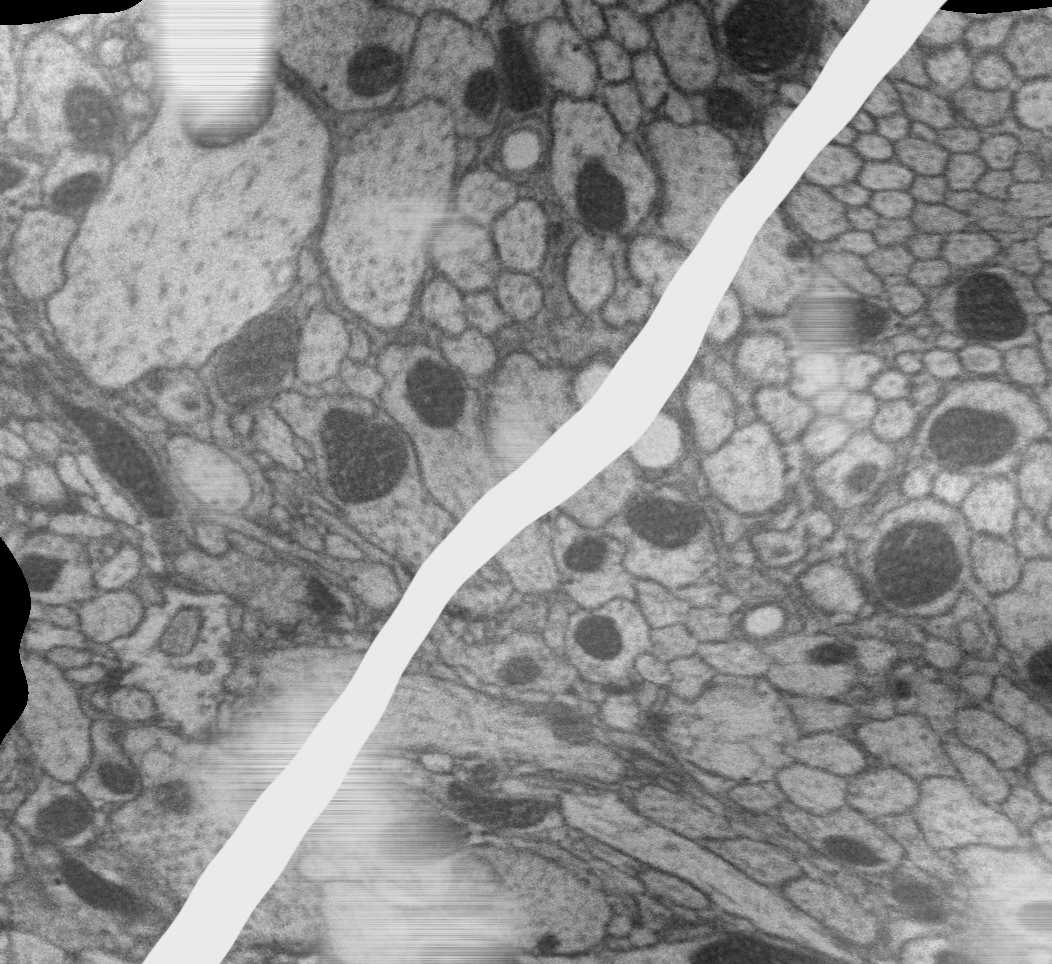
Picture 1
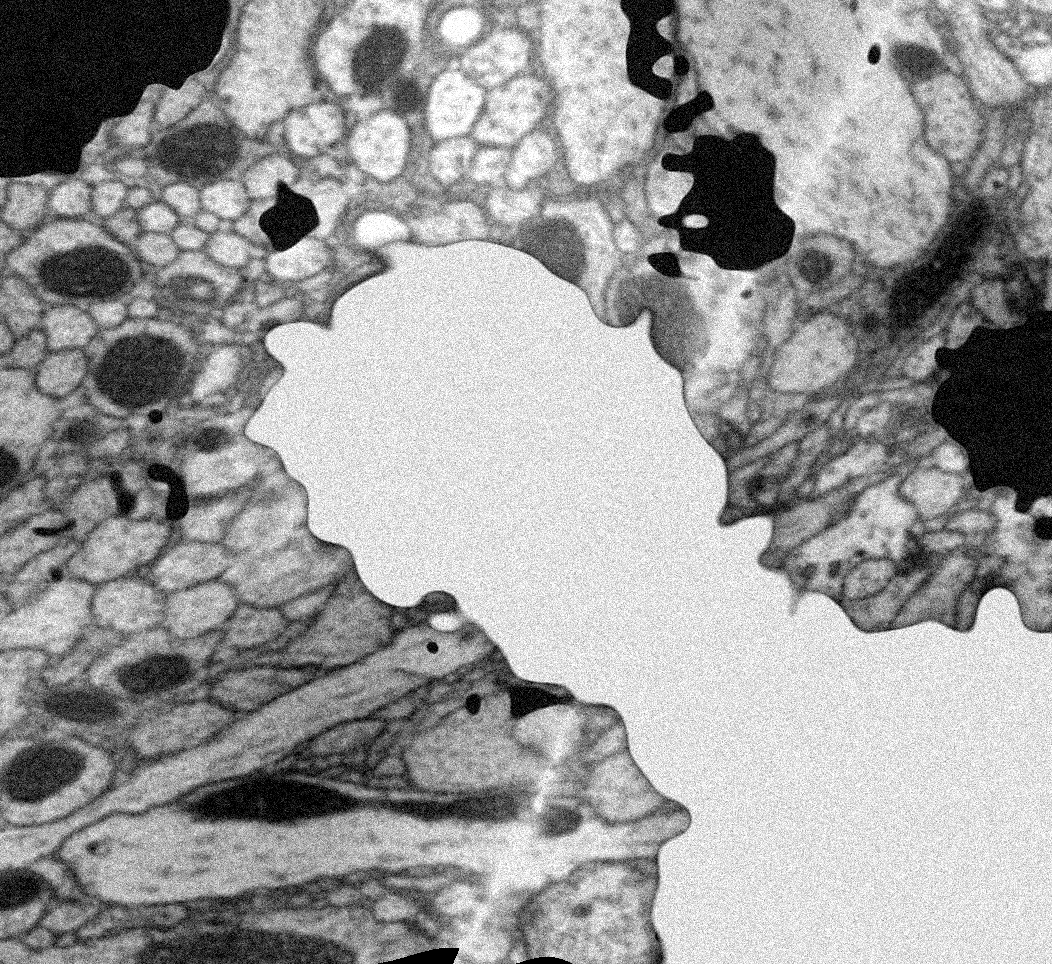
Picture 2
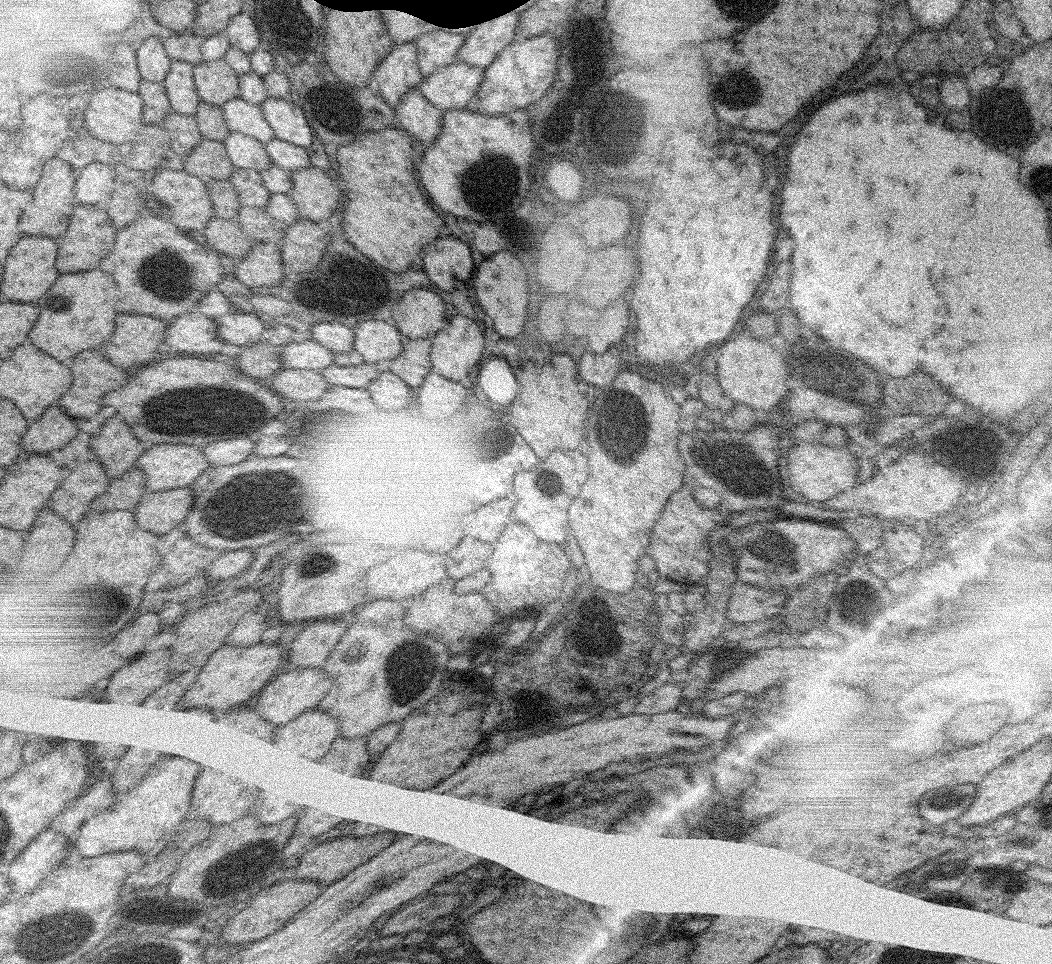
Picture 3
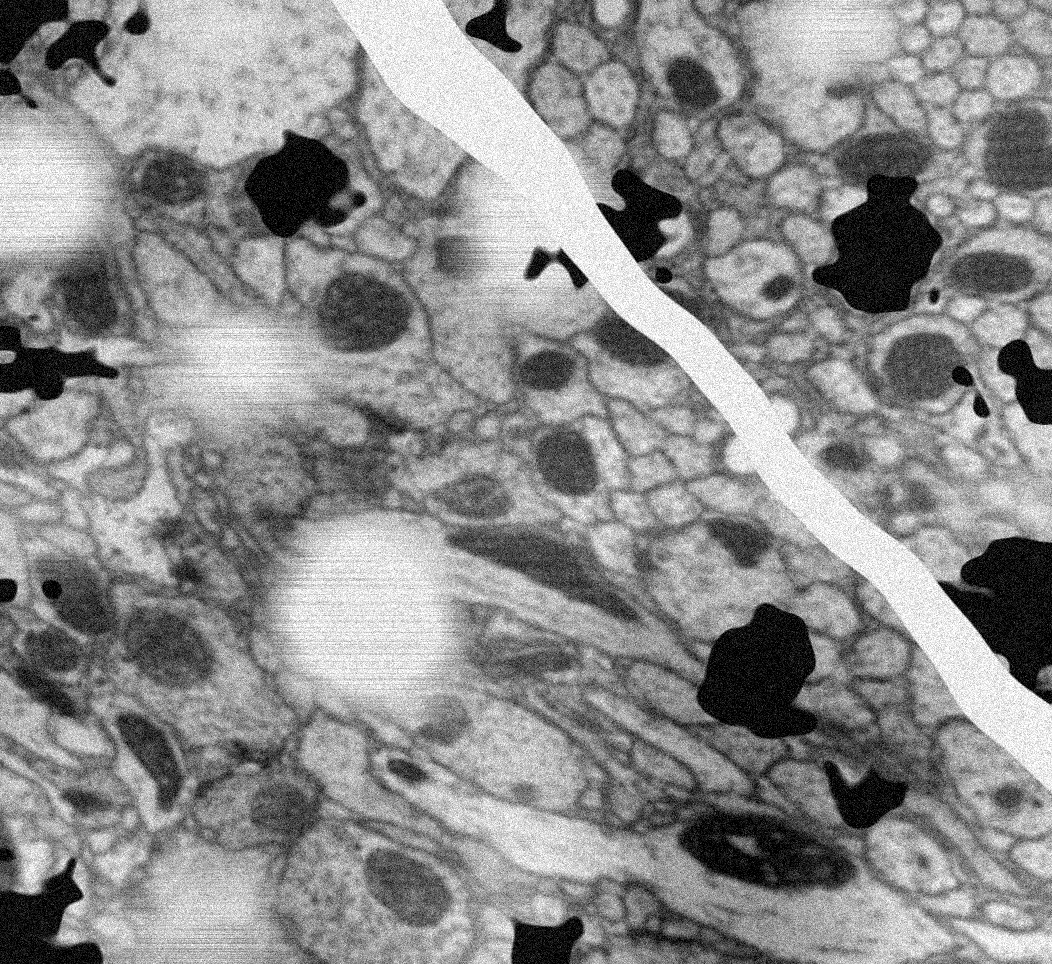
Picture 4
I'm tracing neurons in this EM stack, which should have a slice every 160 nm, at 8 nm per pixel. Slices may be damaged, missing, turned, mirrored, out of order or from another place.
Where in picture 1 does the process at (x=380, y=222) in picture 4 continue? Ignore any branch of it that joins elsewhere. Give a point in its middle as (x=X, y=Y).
(x=360, y=380)

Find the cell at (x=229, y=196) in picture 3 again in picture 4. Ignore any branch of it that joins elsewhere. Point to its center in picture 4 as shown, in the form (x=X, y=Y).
(x=971, y=72)

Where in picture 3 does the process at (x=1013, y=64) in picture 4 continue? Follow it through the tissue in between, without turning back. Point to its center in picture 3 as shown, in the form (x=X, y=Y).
(x=181, y=198)

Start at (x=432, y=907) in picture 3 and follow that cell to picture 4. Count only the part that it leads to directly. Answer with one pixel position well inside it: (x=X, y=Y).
(x=646, y=760)

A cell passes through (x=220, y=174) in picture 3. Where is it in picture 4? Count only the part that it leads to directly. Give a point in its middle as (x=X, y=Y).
(x=988, y=36)

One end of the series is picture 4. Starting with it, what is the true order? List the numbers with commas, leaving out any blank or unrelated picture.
4, 1, 2, 3

